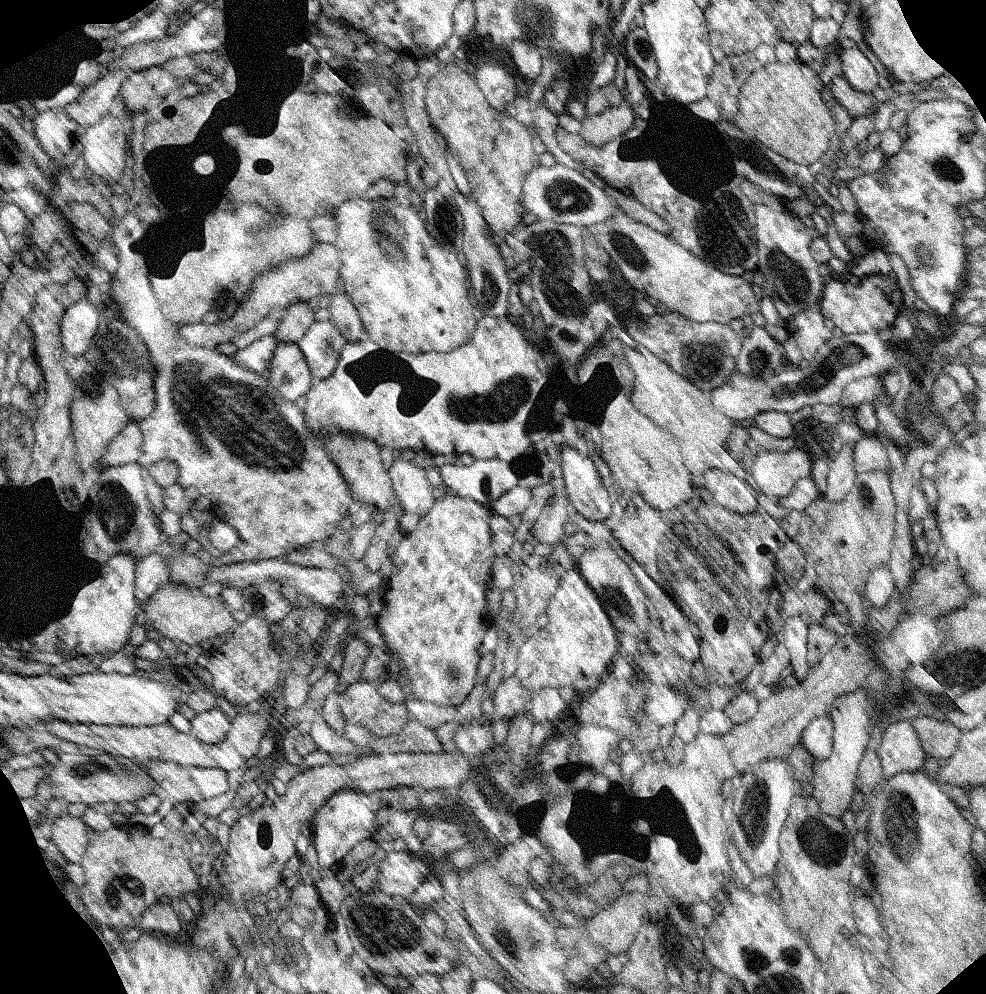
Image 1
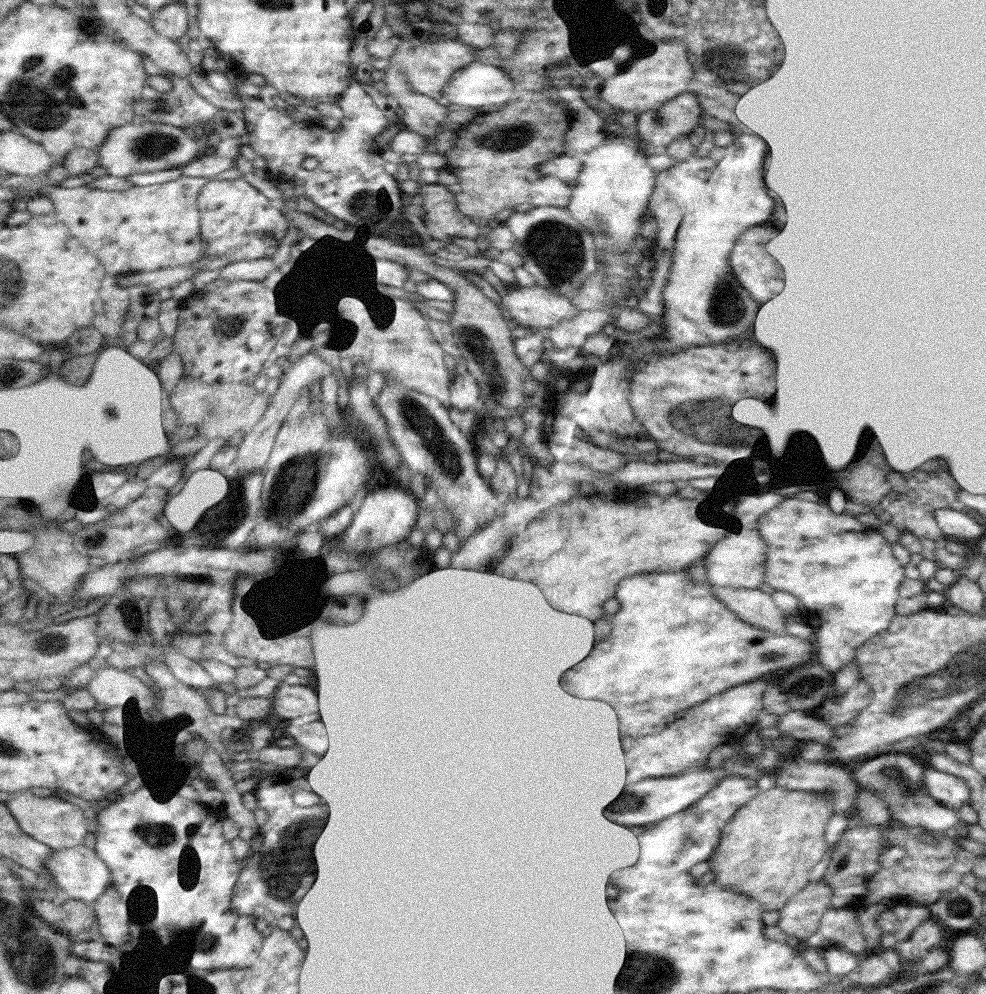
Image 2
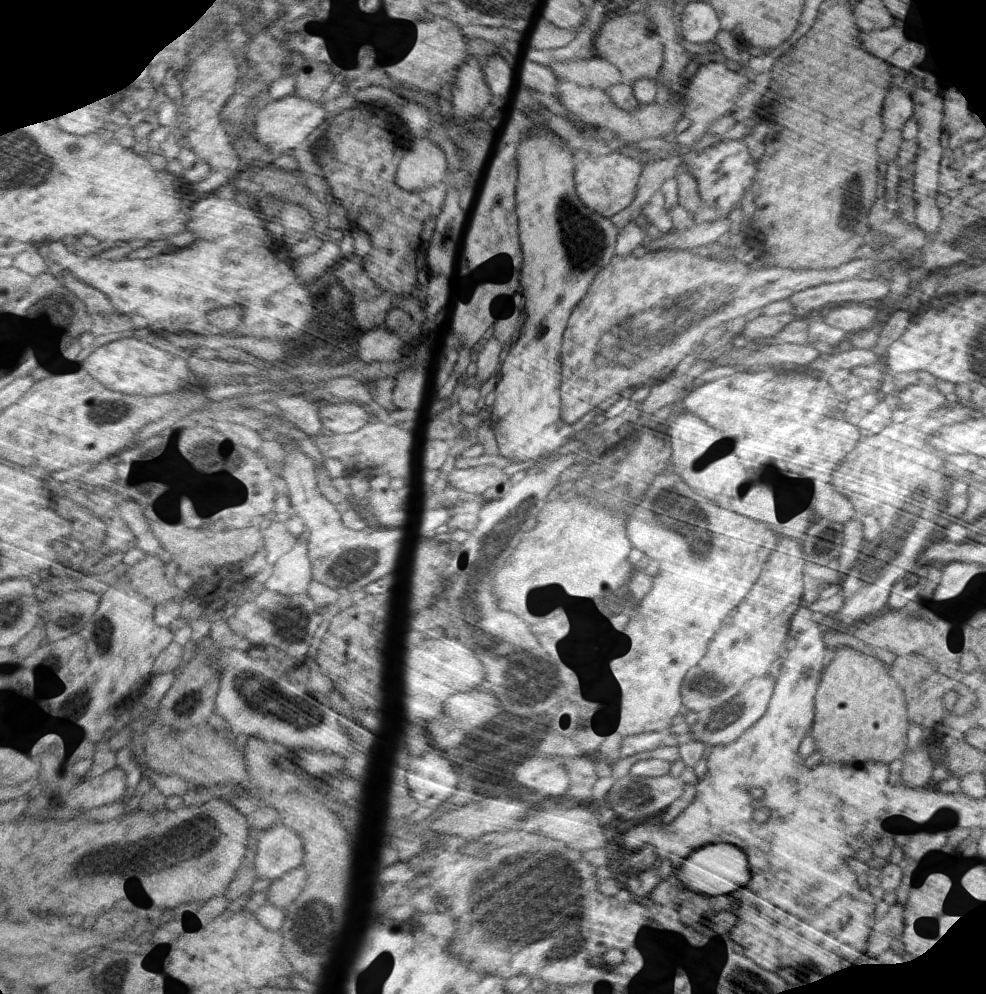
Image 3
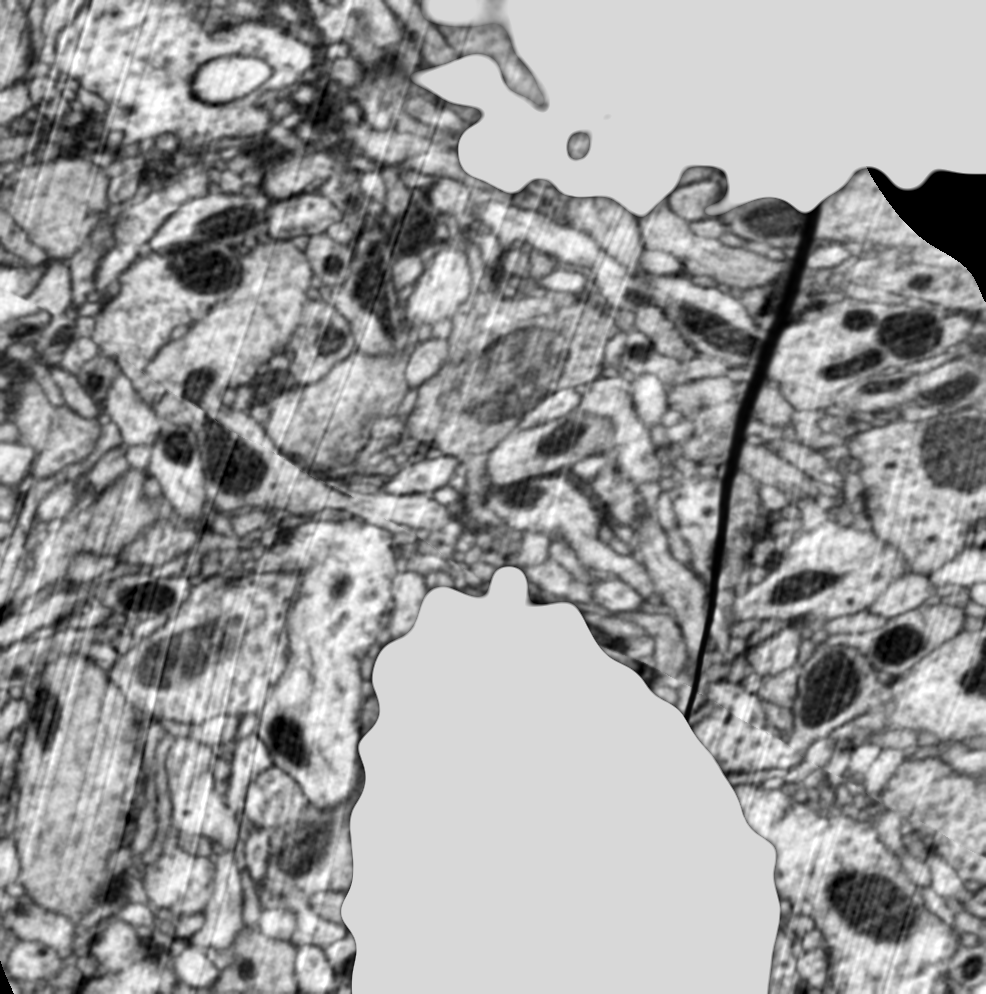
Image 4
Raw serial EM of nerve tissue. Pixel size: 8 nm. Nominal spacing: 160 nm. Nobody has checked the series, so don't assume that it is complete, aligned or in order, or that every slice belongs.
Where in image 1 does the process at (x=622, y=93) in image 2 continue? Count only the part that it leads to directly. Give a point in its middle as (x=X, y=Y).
(x=181, y=612)

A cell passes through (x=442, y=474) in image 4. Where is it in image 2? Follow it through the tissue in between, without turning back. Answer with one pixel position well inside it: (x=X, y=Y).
(x=381, y=520)

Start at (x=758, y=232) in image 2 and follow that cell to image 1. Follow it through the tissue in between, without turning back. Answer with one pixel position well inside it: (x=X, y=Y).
(x=287, y=370)

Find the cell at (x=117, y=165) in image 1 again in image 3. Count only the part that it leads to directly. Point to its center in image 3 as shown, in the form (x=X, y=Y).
(x=883, y=44)

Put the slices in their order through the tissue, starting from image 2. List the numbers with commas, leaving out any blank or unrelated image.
2, 3, 4, 1

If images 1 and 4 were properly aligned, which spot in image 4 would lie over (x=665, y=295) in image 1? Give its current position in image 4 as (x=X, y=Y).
(x=260, y=345)

